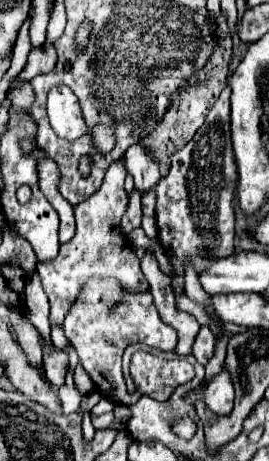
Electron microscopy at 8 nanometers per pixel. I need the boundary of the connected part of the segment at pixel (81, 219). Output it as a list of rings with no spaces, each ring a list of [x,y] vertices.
[[[112,162],[106,170],[104,182],[98,192],[94,192],[88,200],[78,204],[74,208],[76,216],[76,236],[74,240],[60,246],[60,252],[54,260],[38,262],[38,274],[42,278],[44,292],[50,298],[50,322],[58,322],[62,326],[62,316],[70,310],[70,304],[74,302],[74,296],[78,296],[78,288],[90,278],[90,276],[114,276],[118,282],[126,288],[126,292],[146,292],[148,280],[144,278],[140,270],[140,260],[136,258],[132,246],[124,238],[120,230],[120,218],[126,210],[128,196],[124,190],[124,178],[126,168],[124,164]]]

